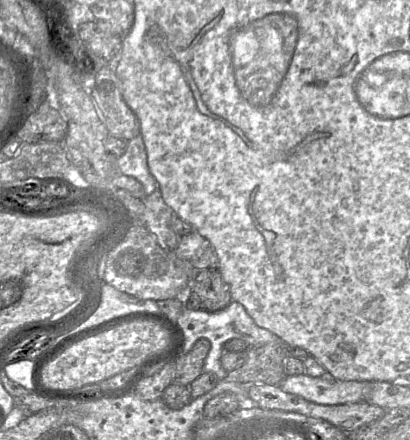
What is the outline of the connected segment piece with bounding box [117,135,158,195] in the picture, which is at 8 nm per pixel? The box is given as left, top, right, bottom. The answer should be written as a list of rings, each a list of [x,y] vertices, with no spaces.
[[[141,135],[128,141],[125,153],[117,159],[119,172],[131,176],[143,186],[145,195],[150,195],[157,190],[158,184],[151,174],[146,148]]]

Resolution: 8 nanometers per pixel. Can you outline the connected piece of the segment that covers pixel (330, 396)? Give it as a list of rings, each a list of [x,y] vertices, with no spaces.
[[[305,373],[286,376],[279,385],[291,394],[322,405],[357,403],[369,393],[372,381],[338,380],[328,376],[312,377]]]

